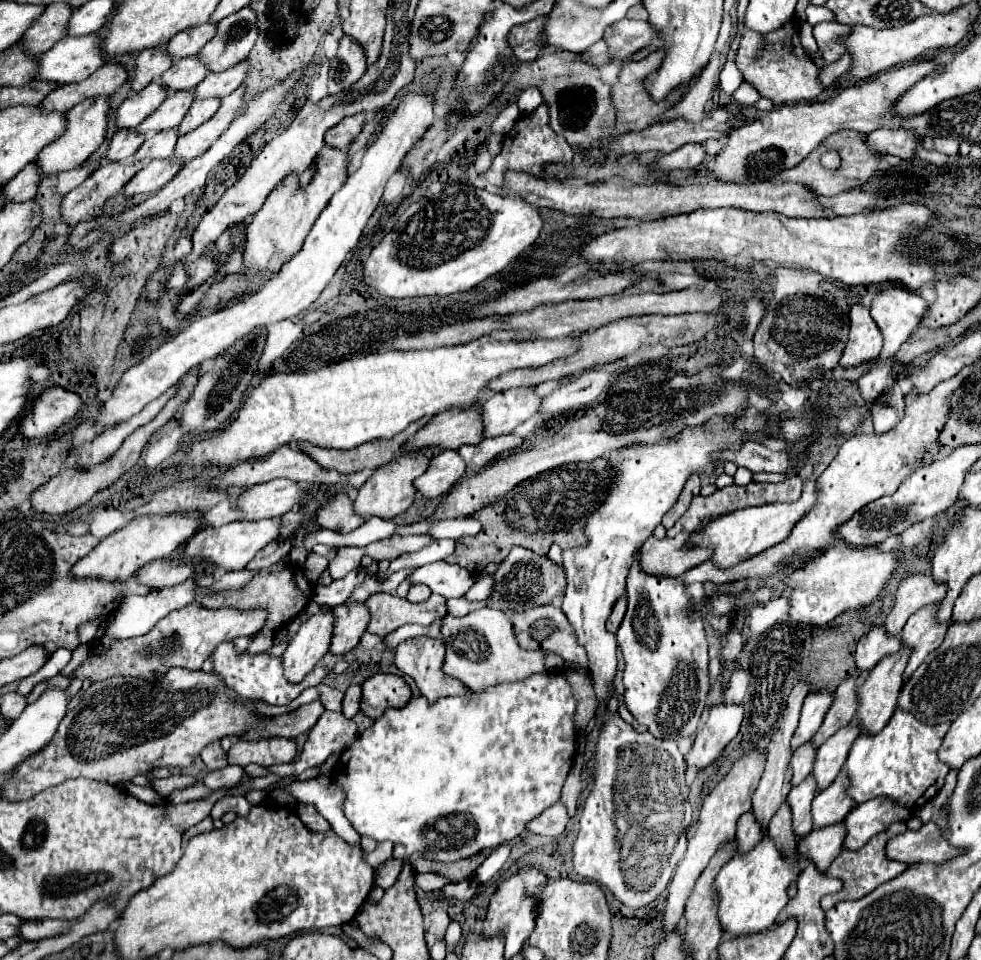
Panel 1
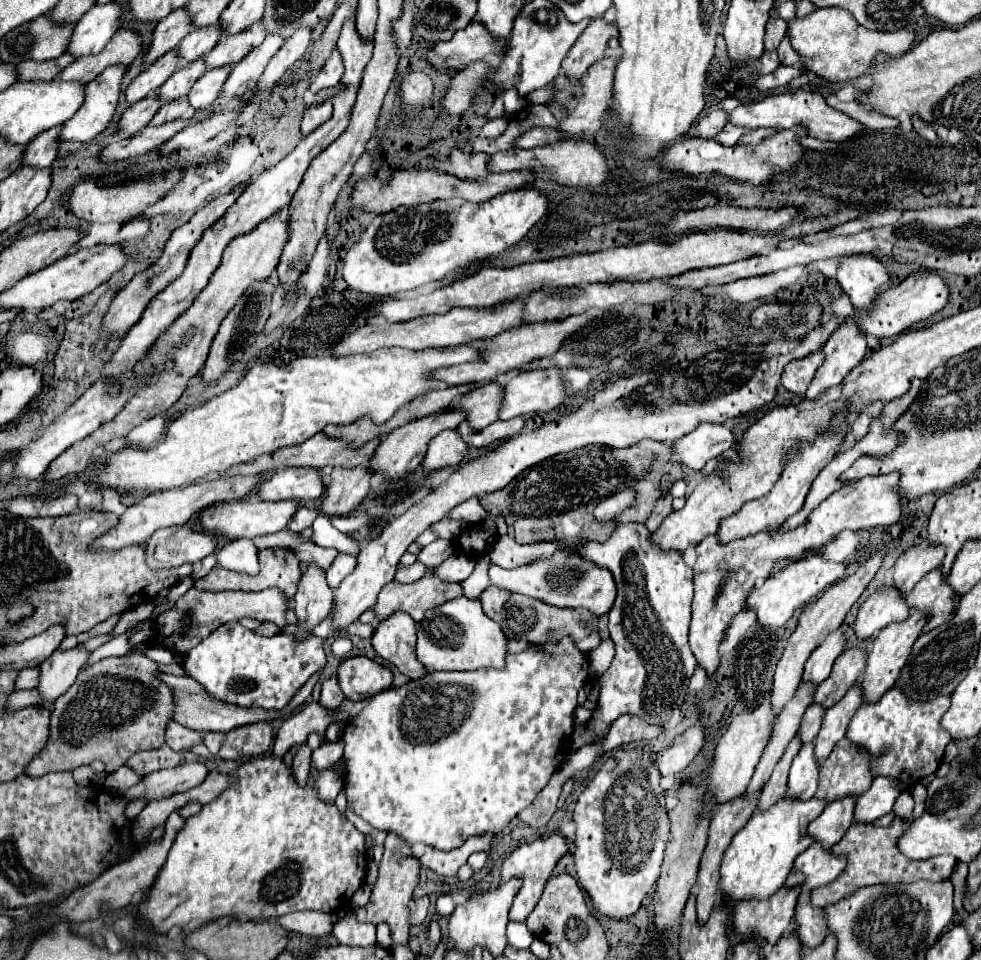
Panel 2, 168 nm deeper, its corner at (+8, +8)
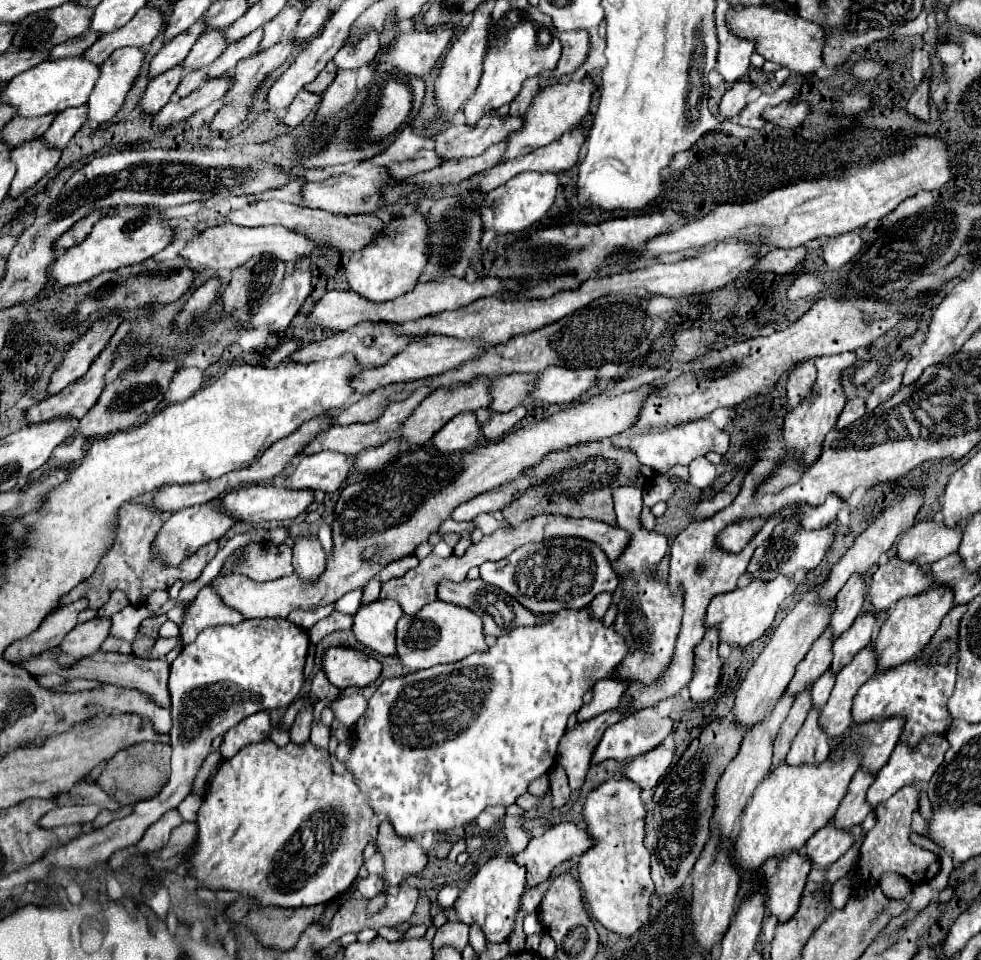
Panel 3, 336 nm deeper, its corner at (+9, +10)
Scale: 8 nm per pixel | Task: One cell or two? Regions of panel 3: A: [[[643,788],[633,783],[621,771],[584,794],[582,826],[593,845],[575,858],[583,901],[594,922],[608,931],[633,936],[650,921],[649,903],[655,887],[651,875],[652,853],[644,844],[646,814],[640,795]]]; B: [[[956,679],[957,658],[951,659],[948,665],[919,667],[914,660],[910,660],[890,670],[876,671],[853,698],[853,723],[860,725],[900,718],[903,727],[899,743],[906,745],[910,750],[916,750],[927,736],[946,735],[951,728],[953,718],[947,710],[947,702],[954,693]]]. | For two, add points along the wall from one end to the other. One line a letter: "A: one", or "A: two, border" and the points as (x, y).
A: one
B: one

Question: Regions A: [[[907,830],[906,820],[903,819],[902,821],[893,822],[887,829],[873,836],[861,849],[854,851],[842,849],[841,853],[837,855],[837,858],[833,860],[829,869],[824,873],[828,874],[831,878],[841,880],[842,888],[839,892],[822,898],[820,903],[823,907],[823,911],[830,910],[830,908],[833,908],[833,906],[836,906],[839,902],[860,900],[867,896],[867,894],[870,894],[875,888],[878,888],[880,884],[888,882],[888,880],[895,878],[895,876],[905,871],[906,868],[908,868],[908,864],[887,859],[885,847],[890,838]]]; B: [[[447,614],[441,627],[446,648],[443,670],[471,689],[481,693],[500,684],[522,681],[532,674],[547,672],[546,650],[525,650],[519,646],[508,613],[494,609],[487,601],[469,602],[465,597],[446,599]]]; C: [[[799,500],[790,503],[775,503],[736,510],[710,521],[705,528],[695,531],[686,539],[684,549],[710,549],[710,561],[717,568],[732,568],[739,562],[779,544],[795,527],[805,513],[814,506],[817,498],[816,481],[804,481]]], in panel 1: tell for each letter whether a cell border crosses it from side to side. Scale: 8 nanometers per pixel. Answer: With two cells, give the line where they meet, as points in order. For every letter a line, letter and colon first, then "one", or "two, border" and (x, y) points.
A: one
B: two, border (487, 605), (469, 611), (460, 617), (447, 613)
C: one

